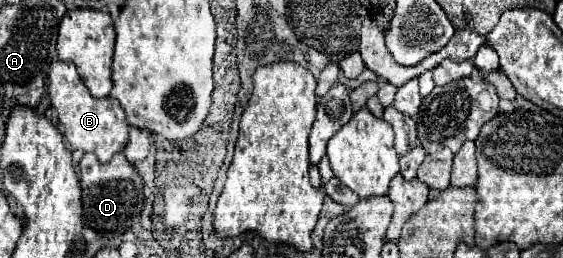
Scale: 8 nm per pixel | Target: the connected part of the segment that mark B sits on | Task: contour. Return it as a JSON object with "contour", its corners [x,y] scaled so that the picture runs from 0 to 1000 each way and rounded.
{"contour":[[[96,240],[85,271],[85,380],[92,419],[99,426],[107,496],[114,496],[114,527],[128,581],[149,581],[174,605],[174,620],[188,628],[206,589],[217,589],[227,543],[227,481],[220,457],[220,426],[202,380],[167,380],[156,341],[142,310],[135,256],[128,240]]]}

